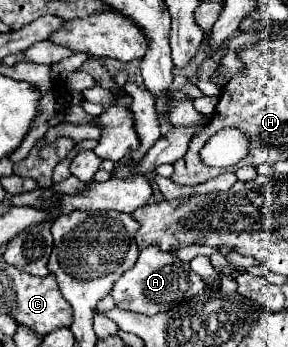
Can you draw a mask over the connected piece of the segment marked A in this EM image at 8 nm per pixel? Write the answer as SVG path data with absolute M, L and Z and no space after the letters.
M149 247L139 253L135 267L117 279L117 285L113 285L111 295L119 309L137 311L143 315L157 315L161 311L173 309L173 305L179 305L195 297L203 289L205 289L203 279L195 271L191 271L189 263L179 261L173 253L163 253L157 247Z

